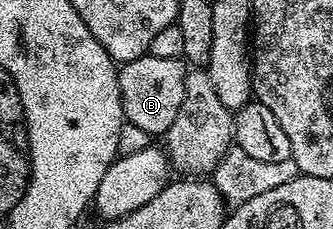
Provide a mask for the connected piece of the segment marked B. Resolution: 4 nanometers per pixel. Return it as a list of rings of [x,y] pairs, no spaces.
[[[148,53],[118,67],[118,84],[122,98],[122,113],[126,123],[144,129],[151,137],[165,136],[180,113],[180,101],[184,101],[184,81],[188,67],[182,59],[152,57]]]

